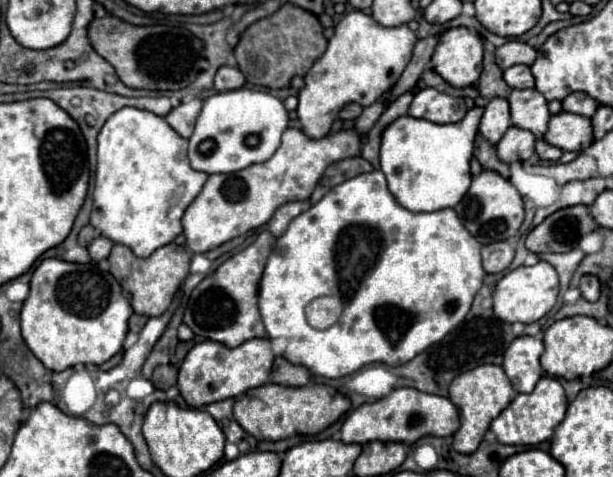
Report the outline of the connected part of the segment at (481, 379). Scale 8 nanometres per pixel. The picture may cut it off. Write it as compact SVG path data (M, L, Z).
M479 365L453 379L453 383L449 387L449 399L459 409L459 415L461 415L461 427L453 435L453 449L459 453L473 453L479 447L479 443L483 441L483 435L489 429L491 421L511 403L513 387L507 379L503 367Z

